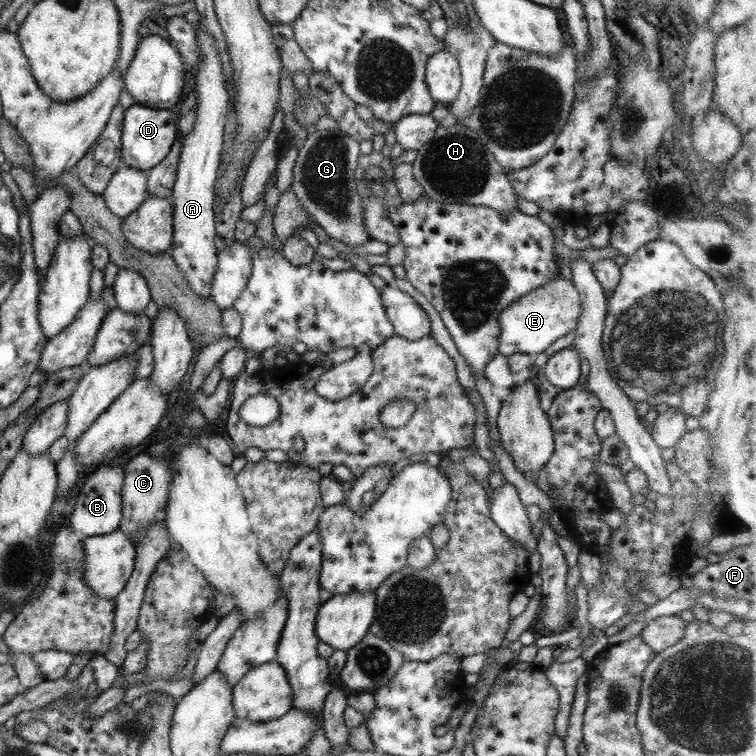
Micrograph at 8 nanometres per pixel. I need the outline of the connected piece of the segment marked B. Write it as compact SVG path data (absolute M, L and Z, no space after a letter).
M113 463L100 464L99 468L85 480L71 512L70 527L80 537L103 536L117 530L121 520L121 484L123 469Z

